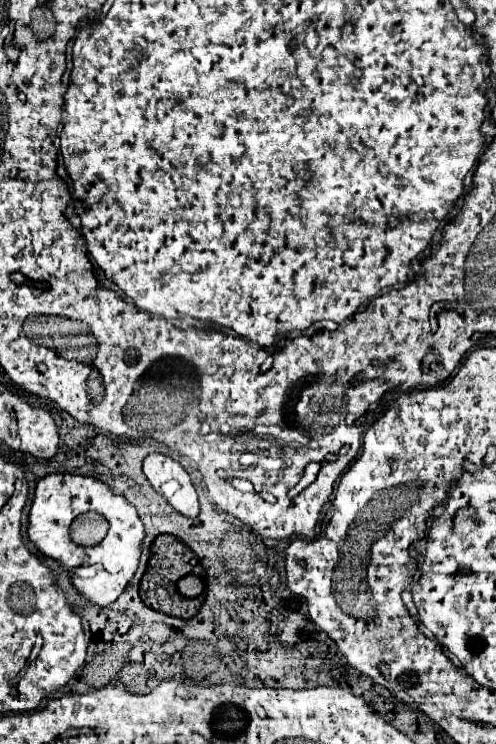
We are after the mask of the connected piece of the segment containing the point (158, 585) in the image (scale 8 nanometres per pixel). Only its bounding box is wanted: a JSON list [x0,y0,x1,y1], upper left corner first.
[139,535,203,619]

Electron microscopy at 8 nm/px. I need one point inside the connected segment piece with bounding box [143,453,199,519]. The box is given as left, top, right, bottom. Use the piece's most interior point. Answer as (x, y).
(168, 477)

